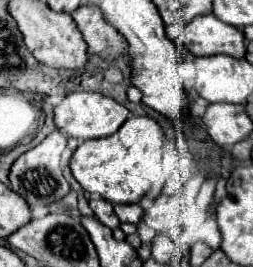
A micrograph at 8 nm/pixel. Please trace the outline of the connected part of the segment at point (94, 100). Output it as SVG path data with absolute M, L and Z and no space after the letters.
M70 92L56 108L54 108L54 122L58 130L64 130L66 136L74 136L80 142L90 138L104 138L114 134L130 116L130 110L118 104L114 98L98 94L98 92Z

